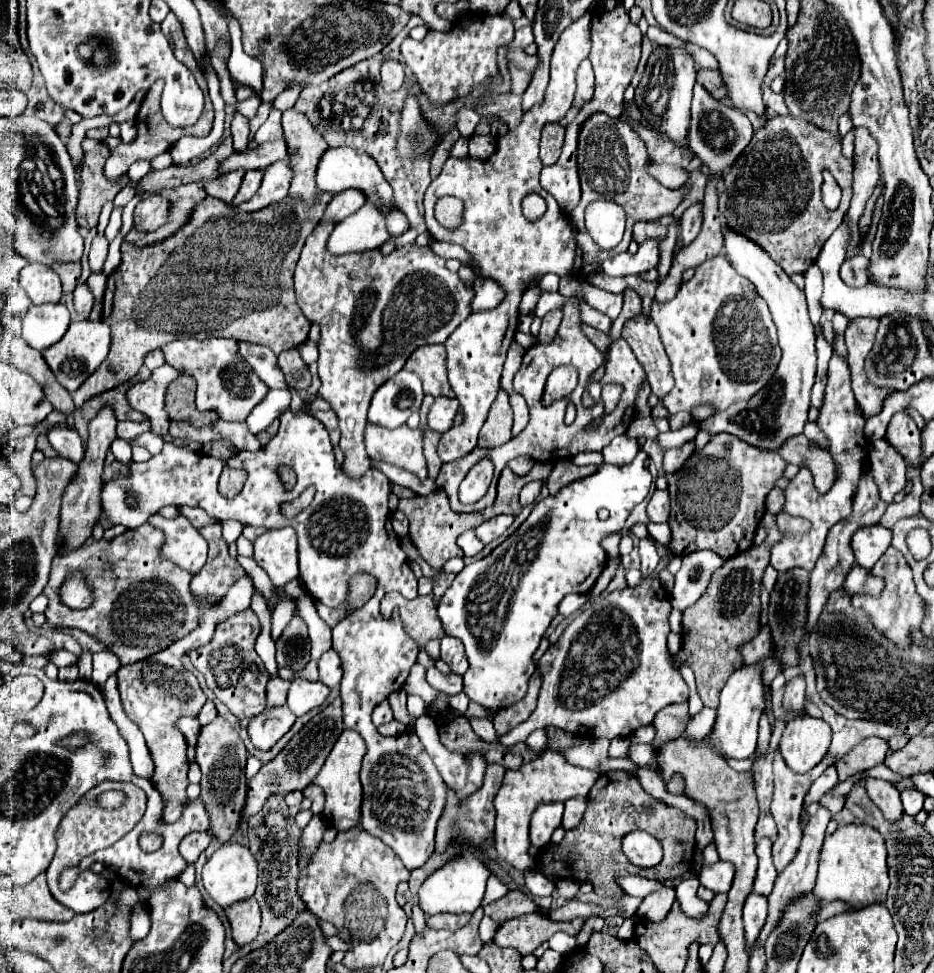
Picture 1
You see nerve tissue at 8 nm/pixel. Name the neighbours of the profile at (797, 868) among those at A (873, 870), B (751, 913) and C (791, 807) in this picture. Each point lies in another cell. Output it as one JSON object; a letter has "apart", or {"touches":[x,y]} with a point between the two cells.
{"A":{"touches":[818,863]},"B":{"touches":[765,918]},"C":{"touches":[796,849]}}

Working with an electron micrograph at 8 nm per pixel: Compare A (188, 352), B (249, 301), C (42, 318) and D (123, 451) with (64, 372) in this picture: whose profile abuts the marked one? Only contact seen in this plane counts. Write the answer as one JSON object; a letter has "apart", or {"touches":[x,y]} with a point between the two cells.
{"A":"apart","B":{"touches":[104,359]},"C":{"touches":[60,339]},"D":"apart"}

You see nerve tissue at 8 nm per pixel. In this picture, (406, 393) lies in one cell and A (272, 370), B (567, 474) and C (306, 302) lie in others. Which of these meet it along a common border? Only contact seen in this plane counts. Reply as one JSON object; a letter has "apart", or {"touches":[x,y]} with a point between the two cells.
{"A":"apart","B":"apart","C":{"touches":[376,390]}}

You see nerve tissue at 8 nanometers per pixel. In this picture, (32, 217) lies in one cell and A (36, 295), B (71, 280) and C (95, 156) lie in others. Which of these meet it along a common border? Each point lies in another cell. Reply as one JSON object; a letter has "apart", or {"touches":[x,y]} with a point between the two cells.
{"A":{"touches":[40,262]},"B":{"touches":[65,262]},"C":{"touches":[78,196]}}

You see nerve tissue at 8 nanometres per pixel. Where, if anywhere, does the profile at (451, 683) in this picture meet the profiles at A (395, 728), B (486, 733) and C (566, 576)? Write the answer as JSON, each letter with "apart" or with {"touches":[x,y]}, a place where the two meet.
{"A":"apart","B":"apart","C":{"touches":[462,683]}}

